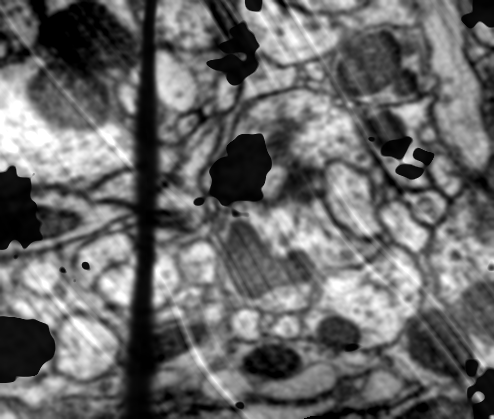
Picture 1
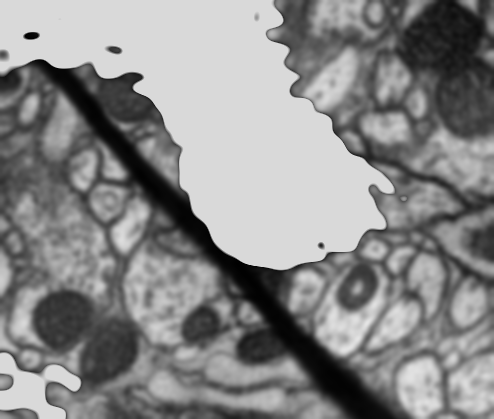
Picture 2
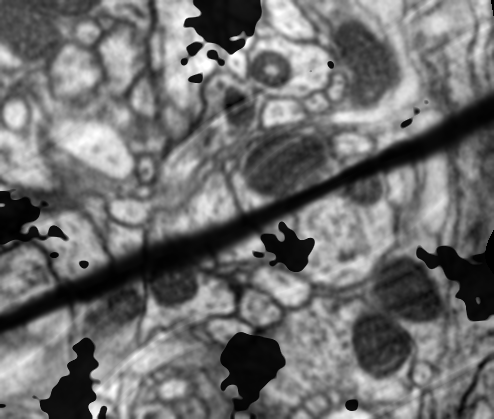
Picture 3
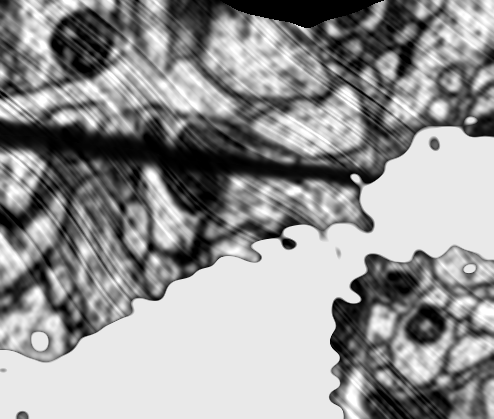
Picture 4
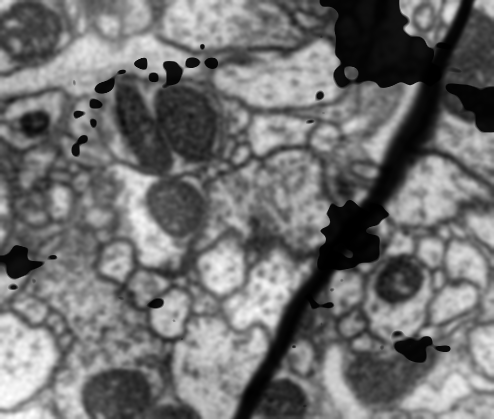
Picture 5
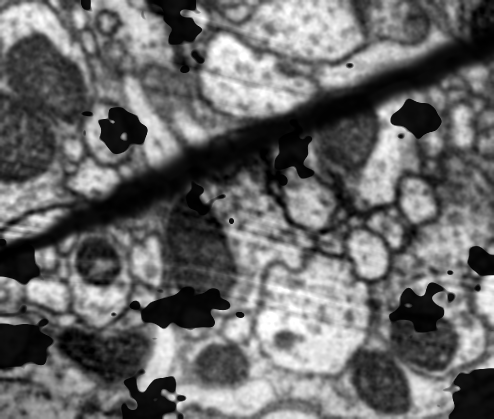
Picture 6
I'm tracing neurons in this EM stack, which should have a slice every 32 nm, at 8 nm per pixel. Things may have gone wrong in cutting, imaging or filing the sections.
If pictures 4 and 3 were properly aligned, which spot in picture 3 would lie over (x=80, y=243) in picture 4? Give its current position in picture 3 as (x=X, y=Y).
(x=269, y=399)

